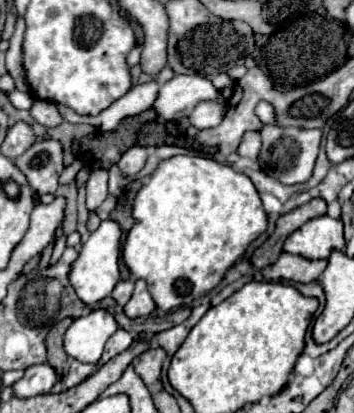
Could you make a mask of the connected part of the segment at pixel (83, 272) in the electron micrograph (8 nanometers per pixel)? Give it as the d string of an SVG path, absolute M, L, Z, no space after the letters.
M103 220L101 226L95 232L91 232L89 240L79 250L77 260L71 264L69 282L79 300L93 306L113 292L115 284L119 282L119 248L121 248L119 224L113 220Z

